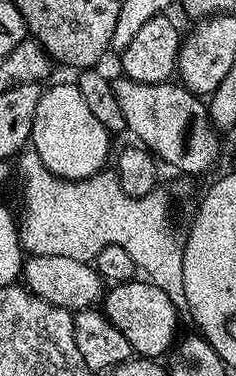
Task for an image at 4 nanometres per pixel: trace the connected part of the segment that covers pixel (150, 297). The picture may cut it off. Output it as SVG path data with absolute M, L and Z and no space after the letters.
M136 280L112 285L102 299L101 309L113 328L117 328L117 332L121 332L125 340L129 340L132 351L138 357L159 360L163 353L166 355L176 345L177 335L180 333L180 311L173 300L169 300L169 296L161 292L161 288L149 281Z

